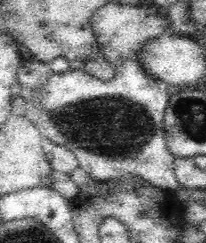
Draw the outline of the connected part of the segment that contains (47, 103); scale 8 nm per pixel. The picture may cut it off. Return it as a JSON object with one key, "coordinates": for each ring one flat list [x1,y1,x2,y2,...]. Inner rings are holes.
{"coordinates":[[128,59,117,67,115,77,110,80,100,80,82,69,67,70,51,74,49,82,34,92,33,97,26,101,29,109,26,116,43,137,59,146,66,146,92,180,111,180,131,173,171,195,180,185,174,173,176,156,169,152,164,139,164,118,170,98,168,87,165,82,149,76,137,59]]}

